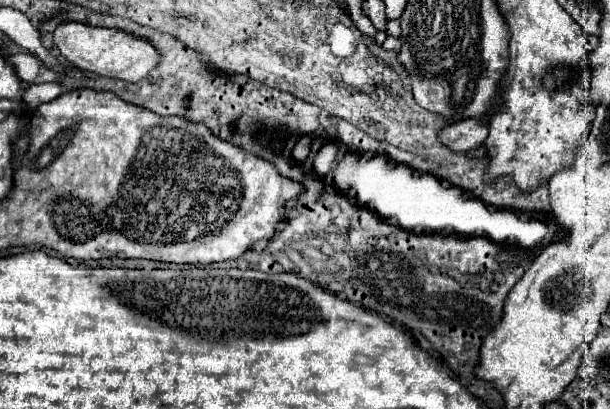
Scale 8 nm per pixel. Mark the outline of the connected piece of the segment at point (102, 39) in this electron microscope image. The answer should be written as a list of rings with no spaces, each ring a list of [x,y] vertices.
[[[62,23],[54,31],[54,43],[60,53],[78,69],[90,71],[104,77],[116,77],[130,83],[144,79],[150,69],[158,65],[158,51],[146,43],[144,39],[136,39],[134,35],[126,35],[124,31],[104,29],[104,27],[90,27],[84,23]]]

